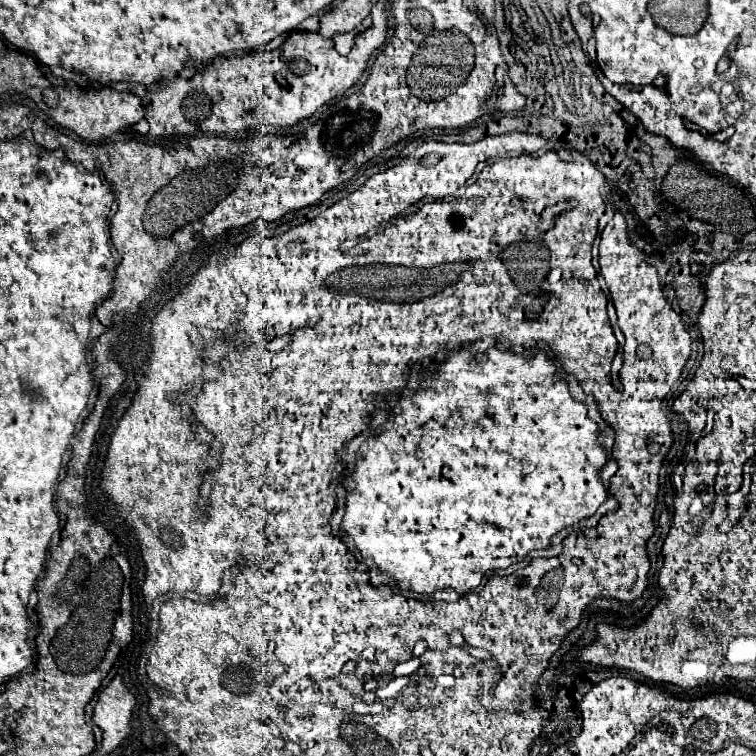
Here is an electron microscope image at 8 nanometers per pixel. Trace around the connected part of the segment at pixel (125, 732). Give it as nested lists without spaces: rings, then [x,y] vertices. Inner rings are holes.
[[[117,673],[113,681],[101,691],[95,705],[93,721],[103,729],[101,753],[109,755],[131,735],[131,717],[135,707],[135,695],[125,687],[122,674]]]

